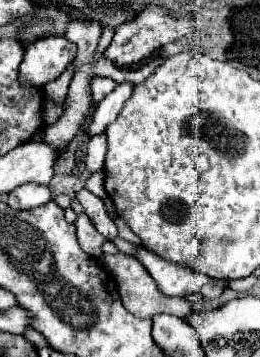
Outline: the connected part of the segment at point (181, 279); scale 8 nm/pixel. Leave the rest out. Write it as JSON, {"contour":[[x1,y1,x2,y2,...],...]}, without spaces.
{"contour":[[138,248,138,260,146,266,154,282,158,284,158,290,164,296,186,296,192,292,198,292,206,282,212,278,206,278,202,274,194,274,194,270,186,270,184,266,170,264,156,254,150,254,146,248]]}

